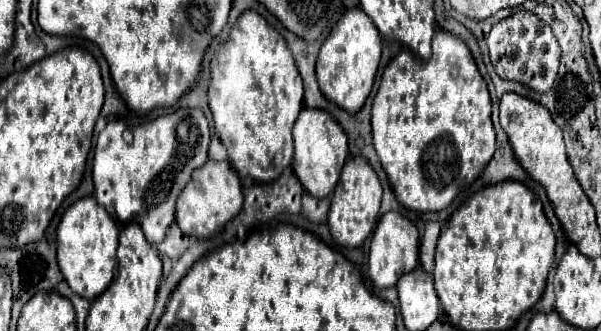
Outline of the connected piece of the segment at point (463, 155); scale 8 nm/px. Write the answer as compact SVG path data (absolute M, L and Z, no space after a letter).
M436 31L432 39L432 57L426 65L412 51L398 53L386 67L380 89L372 103L374 149L384 171L390 177L396 199L414 211L442 211L472 181L476 181L494 155L494 127L486 81L478 73L474 57L466 43L448 33Z

